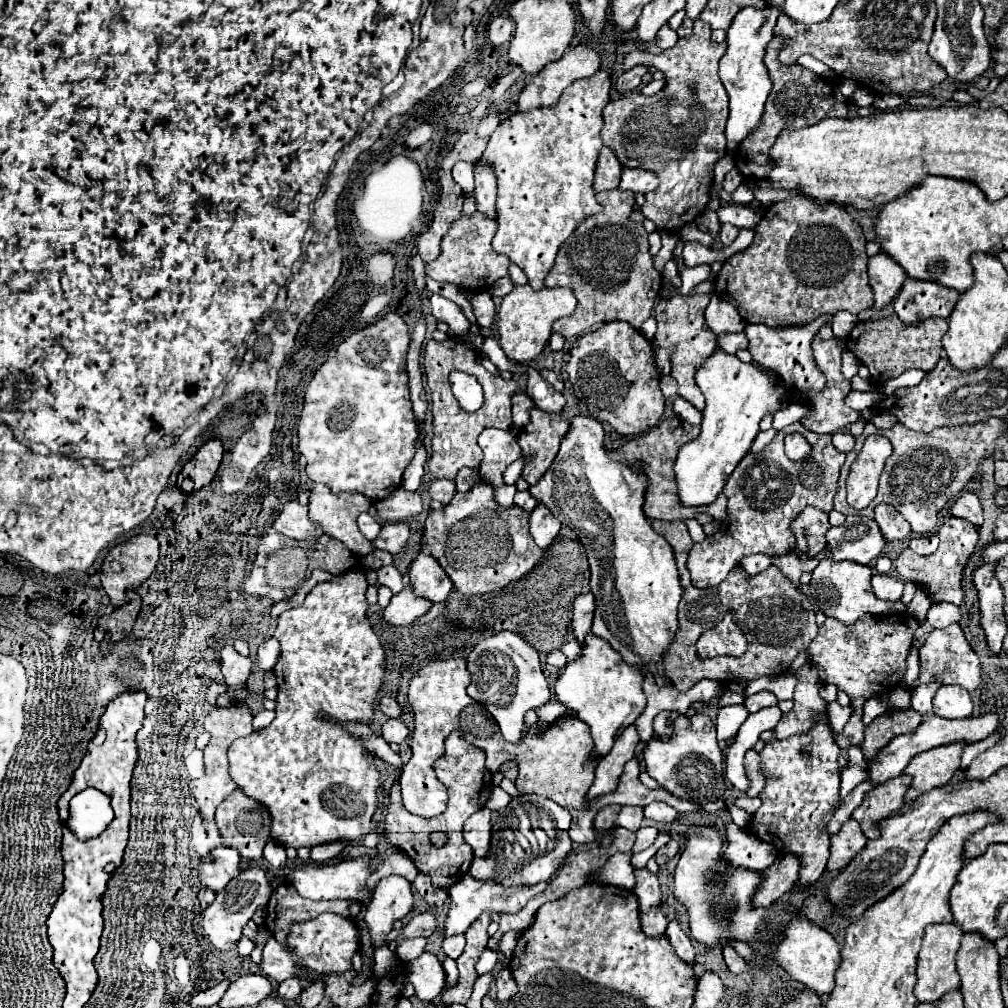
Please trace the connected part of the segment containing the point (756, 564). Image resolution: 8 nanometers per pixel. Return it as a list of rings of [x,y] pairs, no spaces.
[[[756,554],[741,561],[741,567],[745,567],[745,571],[749,571],[749,575],[761,573],[763,569],[767,569],[770,565],[771,557],[763,554]]]

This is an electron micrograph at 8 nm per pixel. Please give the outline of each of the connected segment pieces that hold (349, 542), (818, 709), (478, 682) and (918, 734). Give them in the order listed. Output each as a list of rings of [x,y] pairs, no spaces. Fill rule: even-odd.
[[[317,483],[313,489],[311,489],[311,495],[309,495],[309,519],[313,523],[317,523],[323,533],[327,533],[329,537],[333,539],[339,539],[343,541],[355,555],[359,557],[365,557],[369,551],[373,551],[373,543],[359,531],[357,527],[357,517],[359,513],[367,511],[371,507],[371,499],[367,499],[365,495],[361,493],[341,493],[341,495],[333,495],[329,491],[329,487],[325,487],[323,483]]]
[[[805,663],[799,671],[793,671],[793,675],[797,675],[799,679],[793,695],[795,707],[789,713],[785,713],[777,723],[775,727],[777,739],[787,739],[811,731],[813,723],[825,713],[827,707],[827,703],[819,697],[821,679],[811,663]]]
[[[501,631],[475,645],[467,657],[467,665],[471,673],[467,693],[485,705],[485,709],[495,717],[507,743],[519,743],[525,735],[525,713],[529,709],[543,707],[551,697],[537,651],[529,647],[517,633]]]
[[[929,715],[927,721],[923,721],[917,731],[913,733],[907,733],[907,735],[897,735],[893,737],[877,755],[875,759],[867,761],[867,779],[863,783],[859,783],[849,795],[847,795],[847,801],[845,801],[845,809],[839,809],[835,811],[833,819],[829,821],[829,833],[837,833],[841,829],[841,825],[853,815],[853,811],[861,805],[863,801],[863,795],[867,791],[871,791],[871,787],[877,787],[879,783],[885,783],[897,775],[901,775],[905,771],[905,767],[909,765],[909,761],[917,755],[917,753],[923,753],[923,751],[929,751],[937,745],[947,745],[947,743],[955,743],[955,741],[965,741],[965,743],[973,743],[973,741],[981,741],[985,737],[989,737],[993,731],[997,731],[999,727],[999,717],[997,715],[981,715],[981,717],[969,717],[969,719],[957,719],[957,721],[949,721],[949,719],[943,719],[943,717],[937,717],[937,715]]]

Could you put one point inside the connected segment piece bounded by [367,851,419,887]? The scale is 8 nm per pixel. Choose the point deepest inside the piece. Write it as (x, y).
(401, 864)

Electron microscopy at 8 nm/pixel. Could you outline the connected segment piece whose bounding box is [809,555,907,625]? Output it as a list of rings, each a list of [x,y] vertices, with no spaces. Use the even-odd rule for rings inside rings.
[[[829,555],[819,561],[817,569],[813,571],[813,579],[809,583],[809,599],[815,609],[821,609],[827,617],[841,619],[845,625],[855,623],[863,613],[873,615],[891,615],[906,612],[906,605],[901,601],[891,602],[877,599],[871,591],[871,569],[869,565],[849,563],[849,561],[833,561]]]

